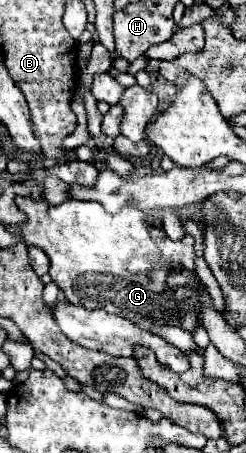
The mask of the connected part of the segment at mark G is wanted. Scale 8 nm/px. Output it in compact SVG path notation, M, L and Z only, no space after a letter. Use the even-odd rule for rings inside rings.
M19 197L19 209L29 215L25 225L17 227L17 233L23 235L23 241L27 245L37 245L45 249L51 267L49 275L53 283L59 285L59 289L65 293L65 299L73 305L81 305L89 311L101 307L107 313L115 313L121 317L131 319L141 329L149 329L151 325L161 325L163 319L177 319L179 325L185 331L191 331L193 327L199 327L199 319L195 315L199 293L193 293L193 287L171 291L167 287L167 275L169 269L185 269L195 273L195 239L191 235L185 235L179 241L171 241L163 227L155 227L145 219L145 213L135 209L125 209L119 215L109 215L105 209L93 201L65 201L59 207L47 205L45 199L31 201L27 197Z

